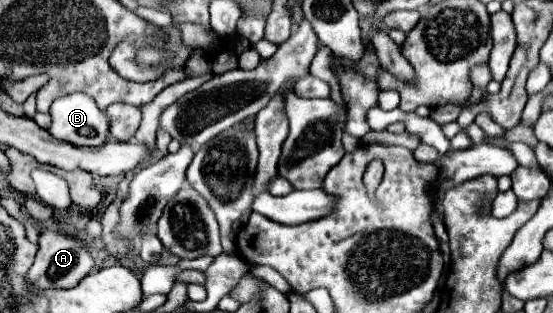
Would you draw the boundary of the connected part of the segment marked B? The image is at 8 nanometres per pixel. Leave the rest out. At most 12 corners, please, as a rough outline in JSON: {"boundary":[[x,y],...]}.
{"boundary":[[84,93],[56,99],[48,133],[76,147],[102,145],[108,115]]}

